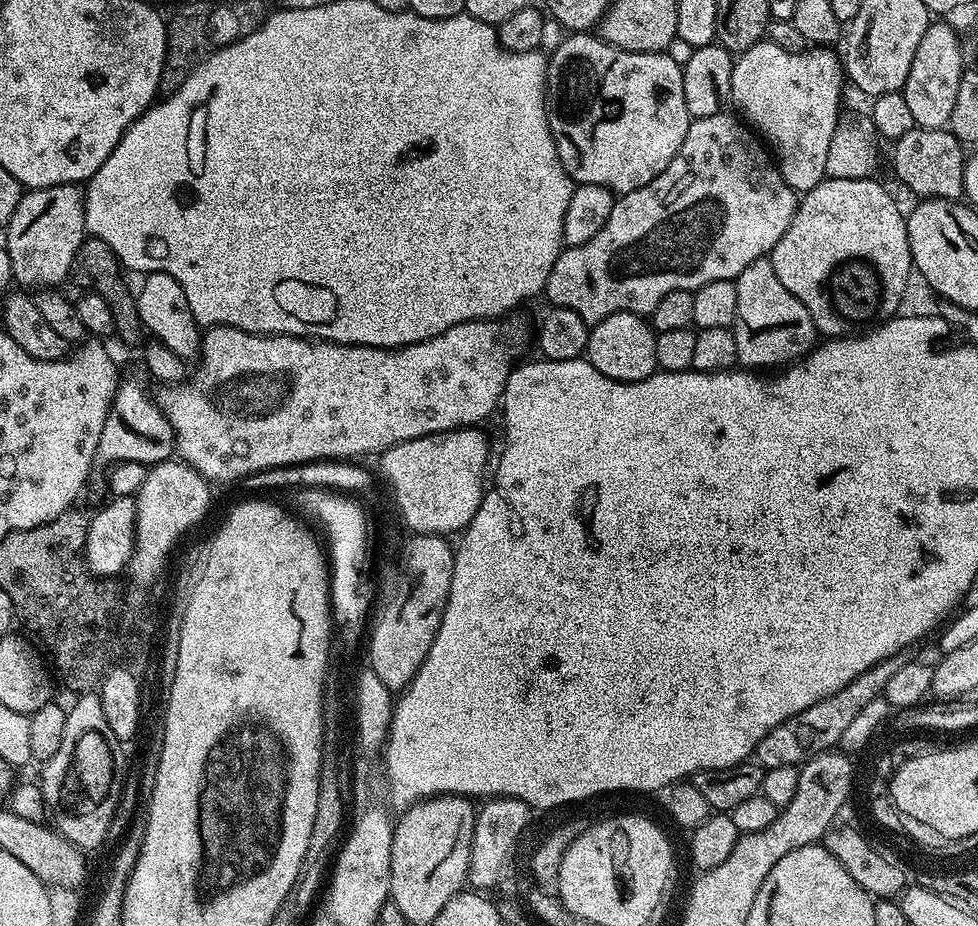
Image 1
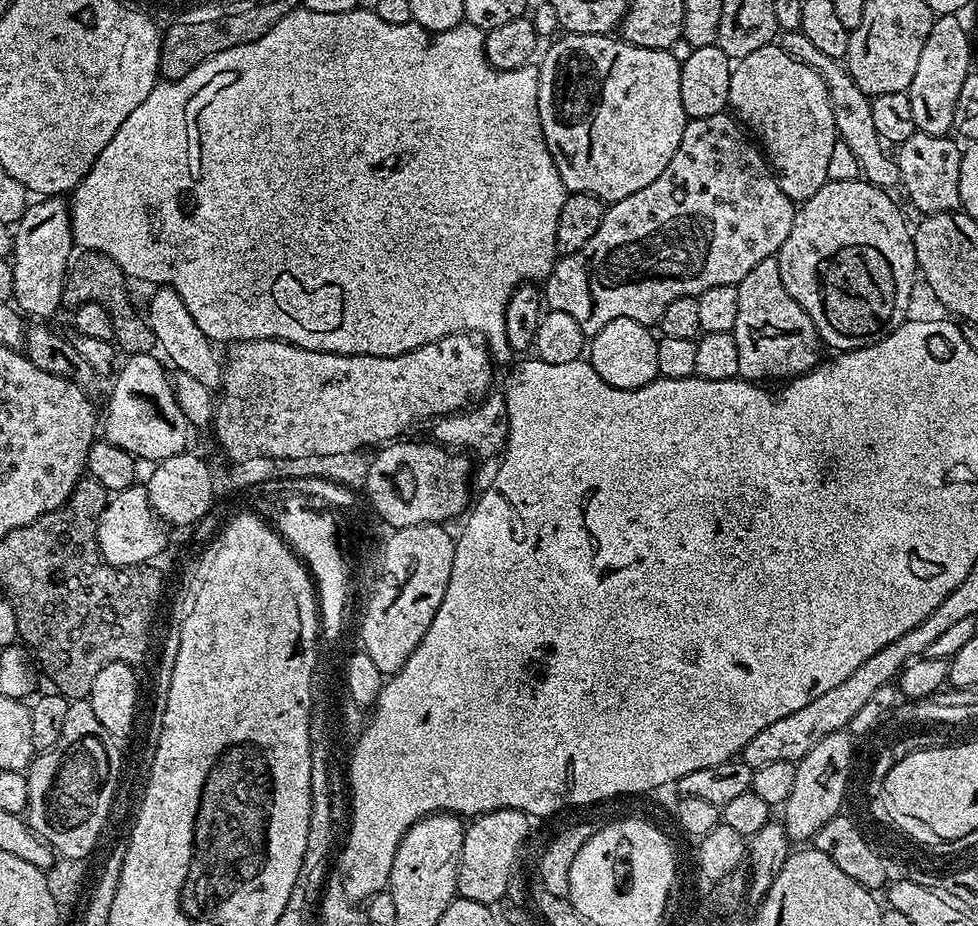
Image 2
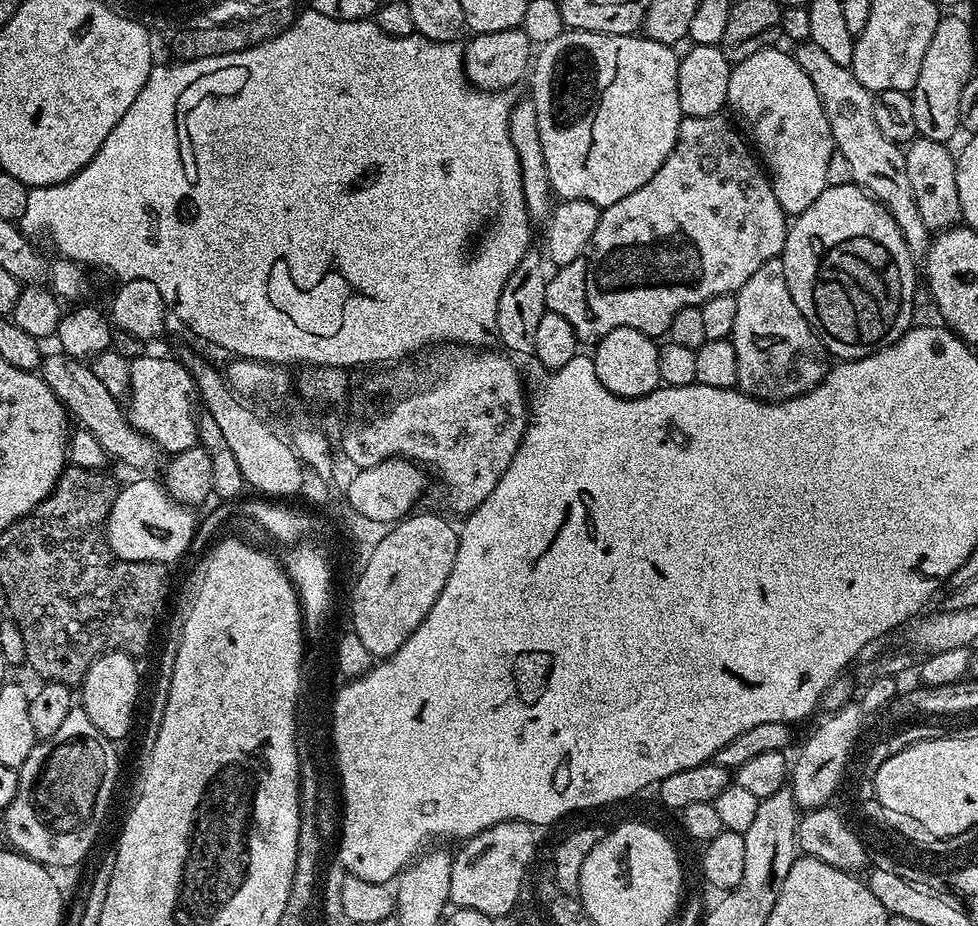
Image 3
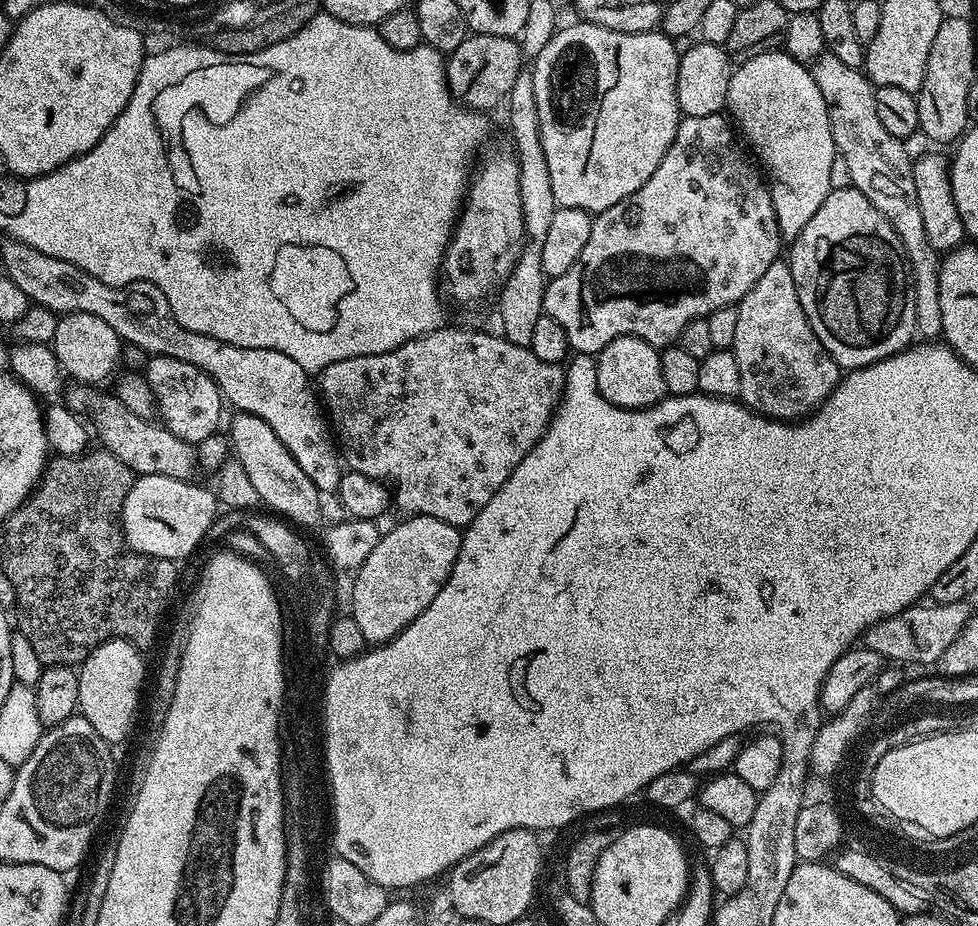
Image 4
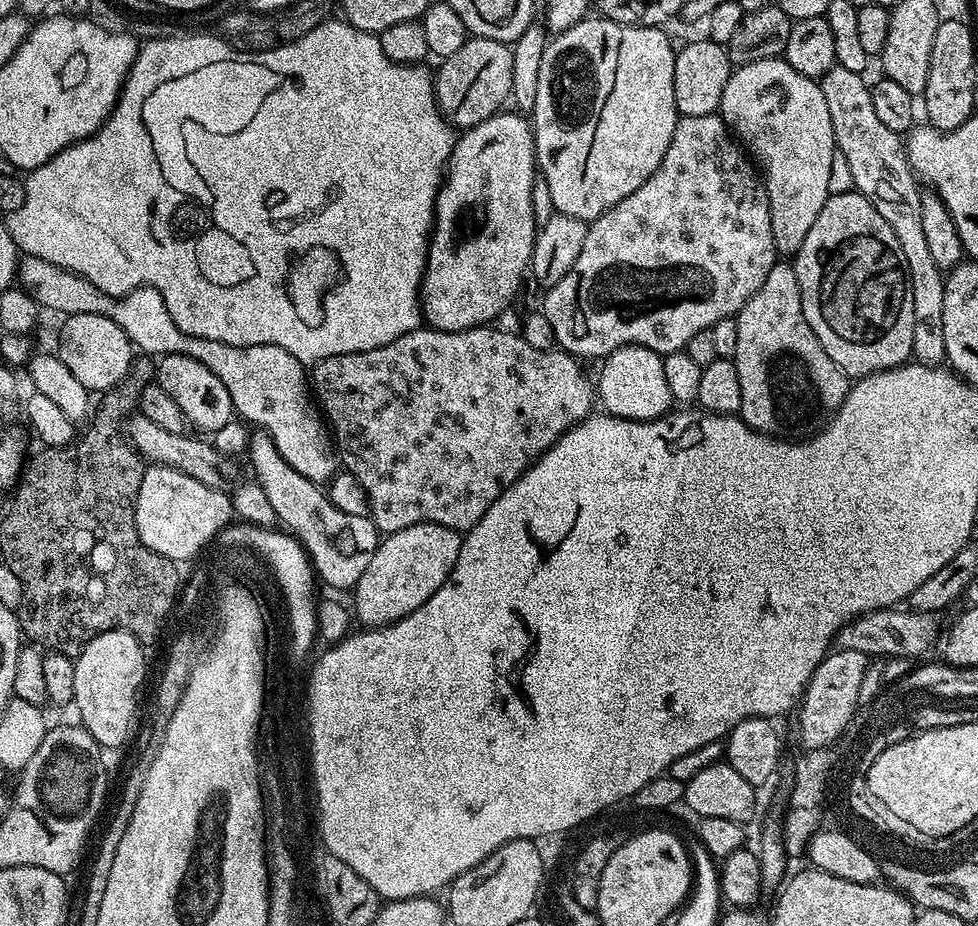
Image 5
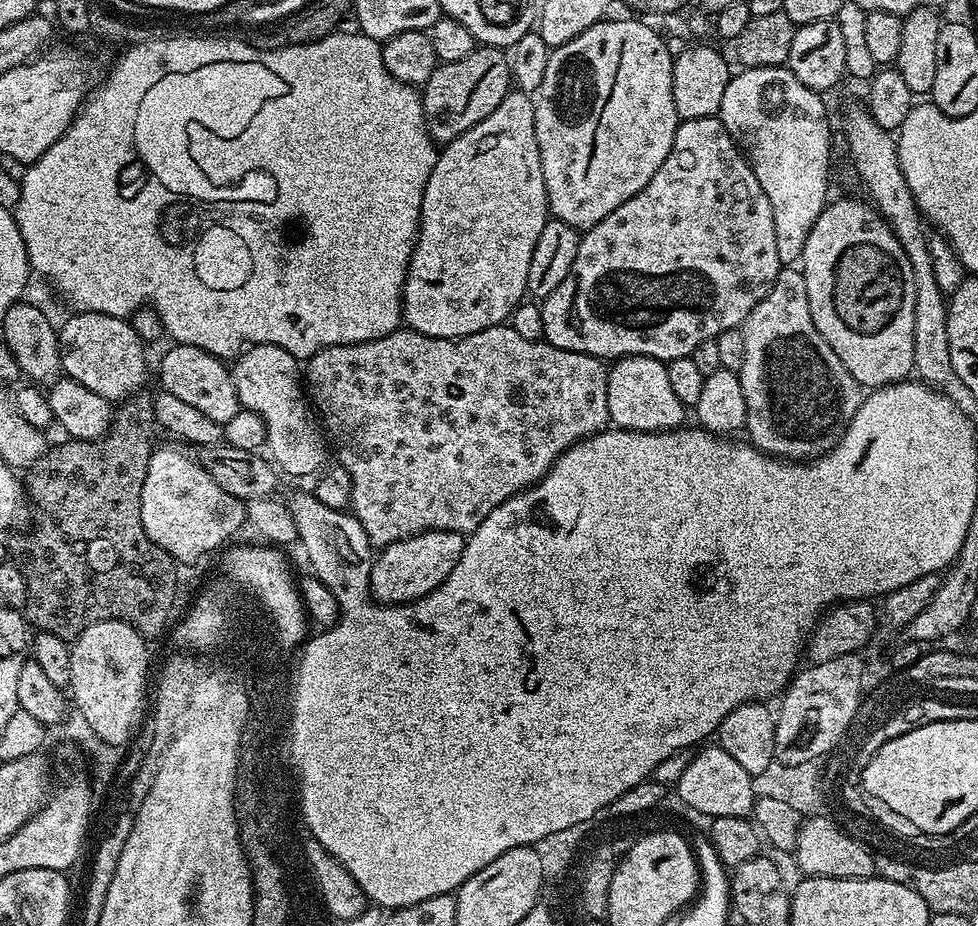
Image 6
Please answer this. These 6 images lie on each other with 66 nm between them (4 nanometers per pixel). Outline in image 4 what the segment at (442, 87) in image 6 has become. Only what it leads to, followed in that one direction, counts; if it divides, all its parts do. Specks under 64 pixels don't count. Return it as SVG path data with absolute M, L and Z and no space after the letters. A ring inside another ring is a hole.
M477 32L470 34L450 53L446 60L448 87L452 96L469 110L489 110L505 103L511 88L525 67L526 57L521 41L510 36L491 36ZM524 64L524 65L523 65Z

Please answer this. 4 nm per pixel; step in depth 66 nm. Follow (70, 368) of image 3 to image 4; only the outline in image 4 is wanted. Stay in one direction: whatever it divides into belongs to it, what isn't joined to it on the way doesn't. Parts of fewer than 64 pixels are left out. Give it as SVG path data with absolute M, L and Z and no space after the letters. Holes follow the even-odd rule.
M76 384L72 389L65 391L64 402L68 409L75 413L91 418L93 431L97 432L99 443L120 458L126 466L130 466L135 475L149 476L162 474L164 477L174 477L179 480L192 480L194 472L199 465L199 453L195 445L186 443L177 435L170 434L168 428L155 421L139 418L136 414L126 409L115 393L108 392L104 395L99 389L89 385ZM157 424L157 426L155 425Z

